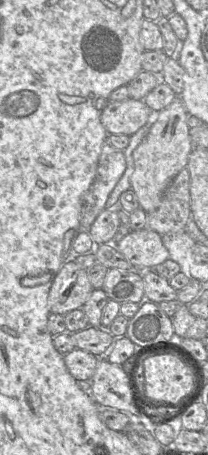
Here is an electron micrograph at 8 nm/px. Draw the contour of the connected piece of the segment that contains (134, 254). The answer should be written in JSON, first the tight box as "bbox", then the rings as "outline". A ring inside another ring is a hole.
{"bbox":[116,228,170,272],"outline":[[[148,228],[130,232],[116,245],[116,249],[142,272],[152,270],[170,257],[162,236]]]}

